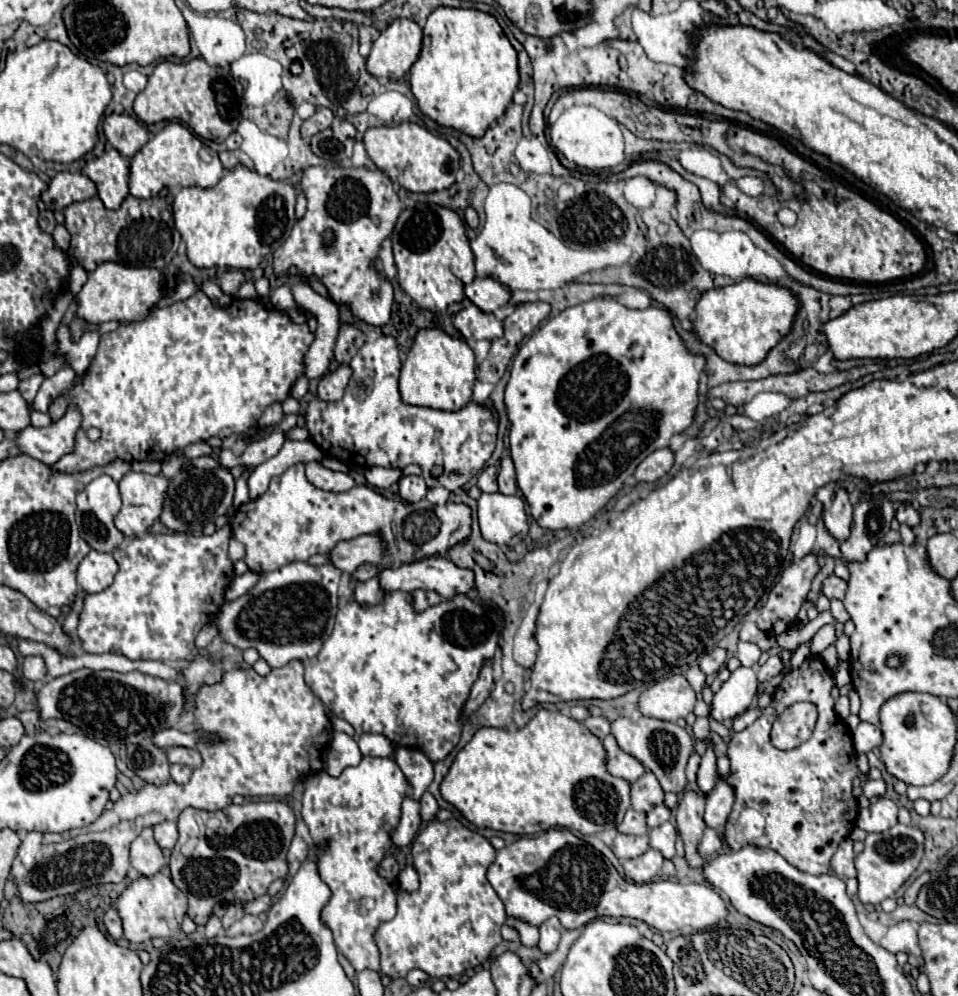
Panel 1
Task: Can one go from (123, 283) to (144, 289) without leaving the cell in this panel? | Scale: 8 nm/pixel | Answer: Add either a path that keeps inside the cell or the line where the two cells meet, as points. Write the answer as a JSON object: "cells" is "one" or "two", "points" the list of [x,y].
{"cells":"one","points":[[135,277]]}

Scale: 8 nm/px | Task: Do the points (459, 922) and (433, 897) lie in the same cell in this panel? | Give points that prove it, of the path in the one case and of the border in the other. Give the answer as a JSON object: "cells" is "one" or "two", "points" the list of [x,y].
{"cells":"one","points":[[447,922]]}

